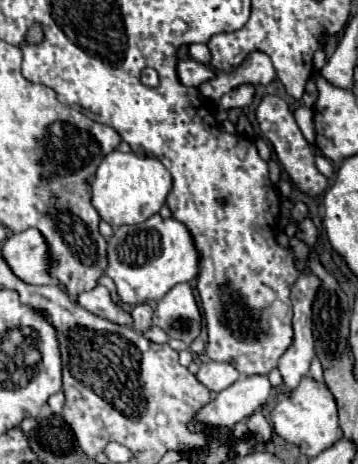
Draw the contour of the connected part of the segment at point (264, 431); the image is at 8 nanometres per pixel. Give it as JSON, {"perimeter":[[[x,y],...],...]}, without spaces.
{"perimeter":[[[255,412],[249,417],[247,427],[253,436],[257,436],[257,440],[261,440],[261,442],[269,440],[271,426],[261,412]]]}

